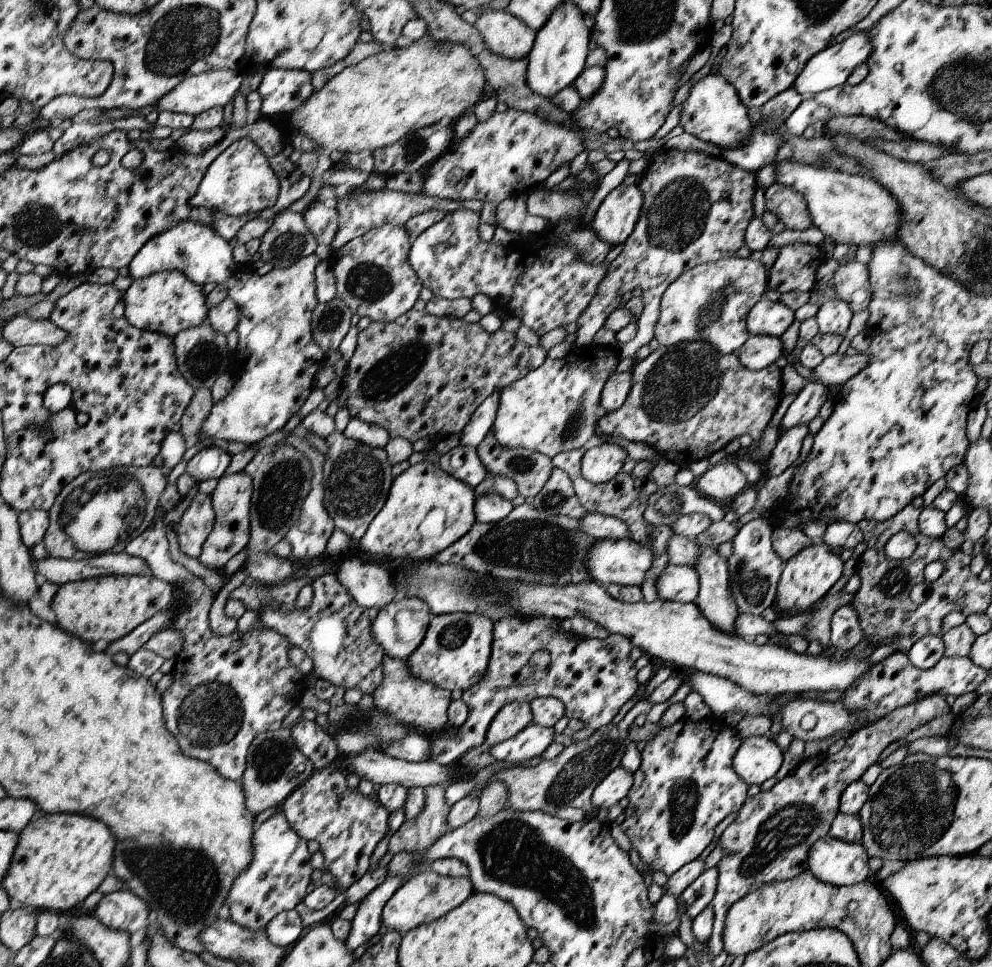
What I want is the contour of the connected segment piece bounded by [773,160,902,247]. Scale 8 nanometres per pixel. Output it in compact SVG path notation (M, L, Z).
M782 160L774 162L775 182L796 190L808 206L812 226L831 238L835 244L860 244L872 247L884 238L897 238L900 228L900 206L892 194L874 179L862 174L846 174L844 170L832 170L810 166L804 162Z

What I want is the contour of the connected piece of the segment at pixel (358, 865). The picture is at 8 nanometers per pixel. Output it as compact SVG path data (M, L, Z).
M334 763L322 769L314 769L308 780L303 782L279 808L282 814L287 815L288 822L291 823L300 838L318 842L320 852L324 856L323 868L331 872L336 879L335 883L334 880L332 882L334 885L329 887L327 884L322 884L312 890L307 898L304 898L304 904L310 910L318 911L326 908L338 895L346 892L348 887L354 884L356 880L362 878L370 866L372 852L374 852L378 843L385 838L389 830L390 812L386 810L386 806L382 806L378 798L372 800L372 798L359 792L358 789L350 788L346 776L347 774Z

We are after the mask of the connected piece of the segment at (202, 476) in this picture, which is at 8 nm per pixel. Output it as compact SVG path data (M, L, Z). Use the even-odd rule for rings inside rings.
M207 447L187 462L185 472L195 478L198 483L219 480L230 466L231 457L232 455L222 448Z

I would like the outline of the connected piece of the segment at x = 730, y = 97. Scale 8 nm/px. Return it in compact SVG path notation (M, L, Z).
M709 72L705 77L695 82L688 98L680 104L681 117L679 125L684 132L689 132L700 140L711 142L714 146L728 148L728 146L742 146L744 140L754 130L750 122L747 108L740 102L740 97L732 85L719 72Z

